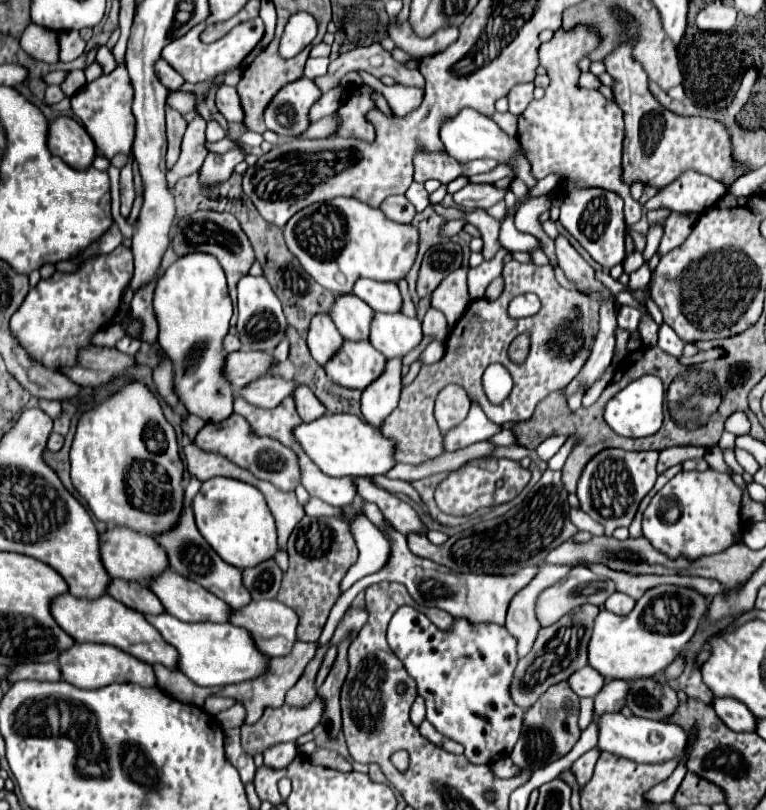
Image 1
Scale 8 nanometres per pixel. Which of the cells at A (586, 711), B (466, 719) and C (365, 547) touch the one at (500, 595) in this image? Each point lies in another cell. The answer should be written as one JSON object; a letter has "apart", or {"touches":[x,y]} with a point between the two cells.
{"A":"apart","B":{"touches":[479,624]},"C":{"touches":[371,573]}}

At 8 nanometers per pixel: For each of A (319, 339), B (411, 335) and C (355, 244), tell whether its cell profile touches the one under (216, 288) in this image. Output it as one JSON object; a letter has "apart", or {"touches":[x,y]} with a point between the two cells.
{"A":"apart","B":"apart","C":"apart"}

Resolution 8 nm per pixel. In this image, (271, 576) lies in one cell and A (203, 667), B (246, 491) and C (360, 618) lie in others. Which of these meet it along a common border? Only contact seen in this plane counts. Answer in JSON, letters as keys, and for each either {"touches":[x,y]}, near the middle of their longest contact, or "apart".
{"A":"apart","B":{"touches":[258,564]},"C":"apart"}

